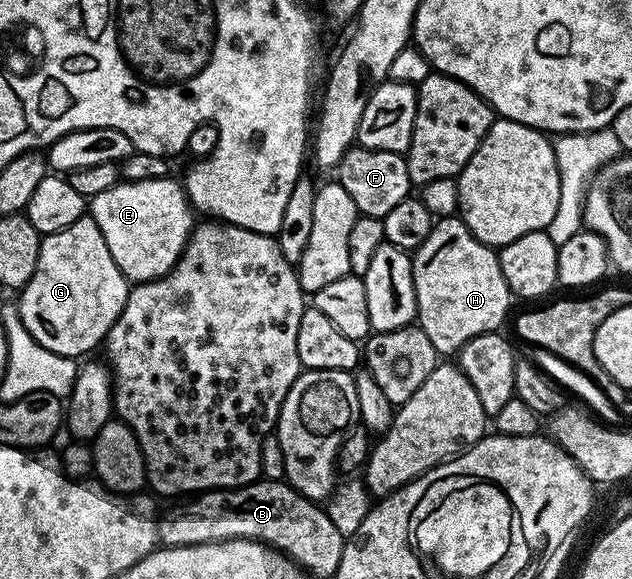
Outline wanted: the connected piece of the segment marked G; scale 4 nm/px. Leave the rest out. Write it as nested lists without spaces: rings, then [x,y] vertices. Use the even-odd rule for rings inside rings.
[[[85,216],[74,220],[70,228],[62,228],[62,232],[41,237],[34,276],[30,276],[18,294],[20,319],[26,332],[42,348],[80,360],[108,337],[114,320],[118,320],[126,304],[129,289],[130,283],[118,264],[114,264],[114,256],[110,256],[98,224]]]

